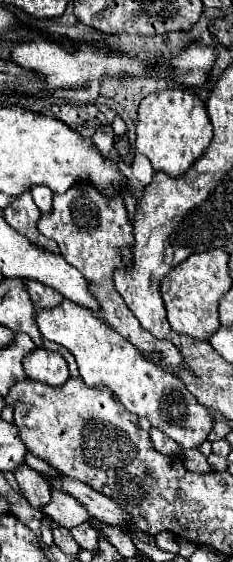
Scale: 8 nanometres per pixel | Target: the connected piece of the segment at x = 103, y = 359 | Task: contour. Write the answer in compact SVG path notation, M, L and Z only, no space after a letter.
M64 299L58 309L38 311L36 323L44 339L64 345L74 355L80 367L80 377L86 385L112 389L132 415L150 419L152 427L160 429L180 447L200 447L206 441L214 427L212 413L196 401L180 379L146 359L134 345L130 345L130 341L124 341L118 333L114 333L106 321L100 321L88 309L84 311L80 305Z

